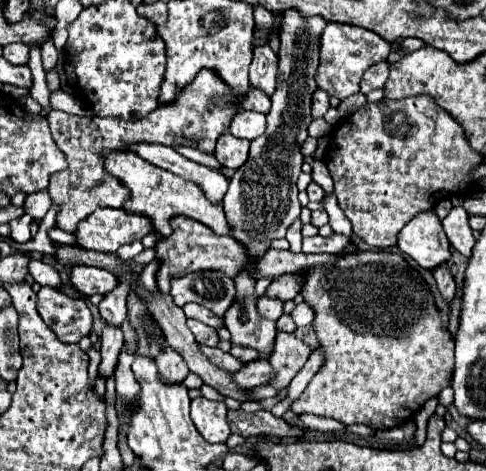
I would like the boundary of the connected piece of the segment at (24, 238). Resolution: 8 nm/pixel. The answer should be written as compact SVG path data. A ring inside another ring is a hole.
M28 214L12 220L12 222L10 222L12 240L16 240L16 242L28 242L30 236L32 236L32 234L30 234L30 222L32 222L32 218L30 218Z

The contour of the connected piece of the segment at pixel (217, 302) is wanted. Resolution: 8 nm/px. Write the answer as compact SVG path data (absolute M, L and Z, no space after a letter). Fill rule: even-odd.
M202 270L172 278L170 294L180 308L188 302L196 302L208 306L216 316L224 316L234 302L234 282L224 272Z

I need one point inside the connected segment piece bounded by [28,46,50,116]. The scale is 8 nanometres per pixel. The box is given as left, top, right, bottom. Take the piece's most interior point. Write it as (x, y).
(40, 93)

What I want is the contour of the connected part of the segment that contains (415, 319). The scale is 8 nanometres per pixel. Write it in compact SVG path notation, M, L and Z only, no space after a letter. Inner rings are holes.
M268 250L266 256L260 262L254 262L252 266L252 274L256 278L278 278L282 274L294 274L294 272L302 272L304 270L304 286L302 286L302 296L304 300L314 308L316 318L314 318L314 330L316 336L320 340L320 348L326 354L326 364L320 368L320 372L310 380L310 386L304 390L304 394L300 398L296 398L296 402L292 402L292 412L294 414L316 414L316 416L328 416L334 418L342 424L368 424L374 430L380 428L394 428L400 424L406 424L406 420L410 420L426 400L430 400L432 396L436 396L442 388L446 388L450 384L450 376L454 370L454 342L448 334L446 328L440 326L440 314L434 306L432 294L428 284L424 282L424 278L406 264L406 260L400 254L394 252L376 252L376 250L368 250L368 252L356 252L356 254L346 254L346 256L334 256L334 254L292 254L290 250Z

